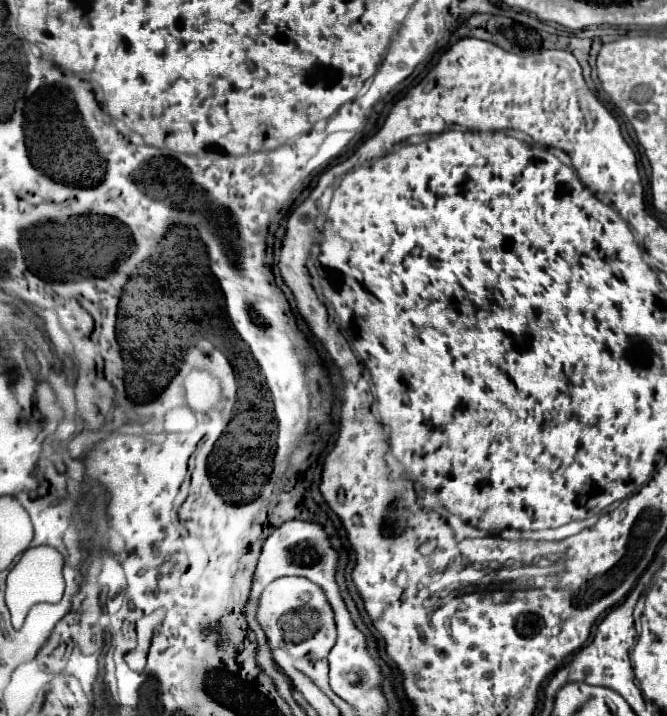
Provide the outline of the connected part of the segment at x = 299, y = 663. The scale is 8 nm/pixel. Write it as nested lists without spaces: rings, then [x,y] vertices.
[[[278,578],[264,588],[258,600],[256,620],[260,622],[266,639],[278,636],[282,630],[282,652],[288,654],[294,666],[306,674],[316,686],[324,690],[328,686],[328,652],[336,642],[336,624],[330,604],[324,600],[324,592],[304,578]]]

